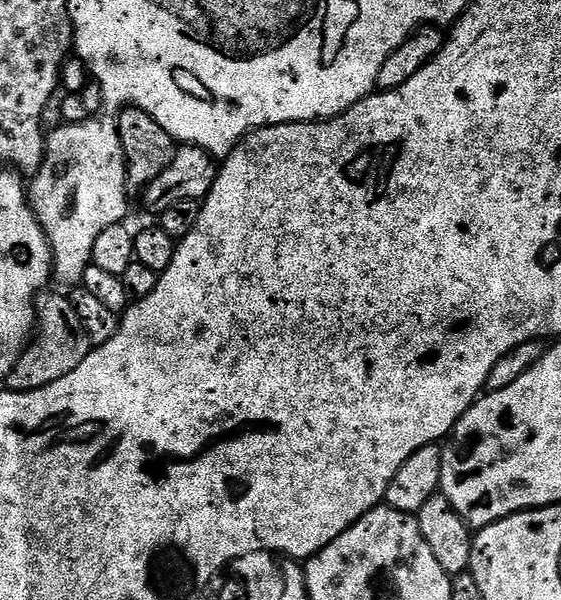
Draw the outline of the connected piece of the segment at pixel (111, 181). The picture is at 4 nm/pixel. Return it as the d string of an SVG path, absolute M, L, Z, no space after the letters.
M96 117L84 123L62 125L47 135L45 159L40 171L32 176L27 194L49 238L53 273L58 280L80 284L83 273L93 261L95 237L111 225L126 222L129 203L125 200L125 176L119 173L120 146L116 126L101 127Z

